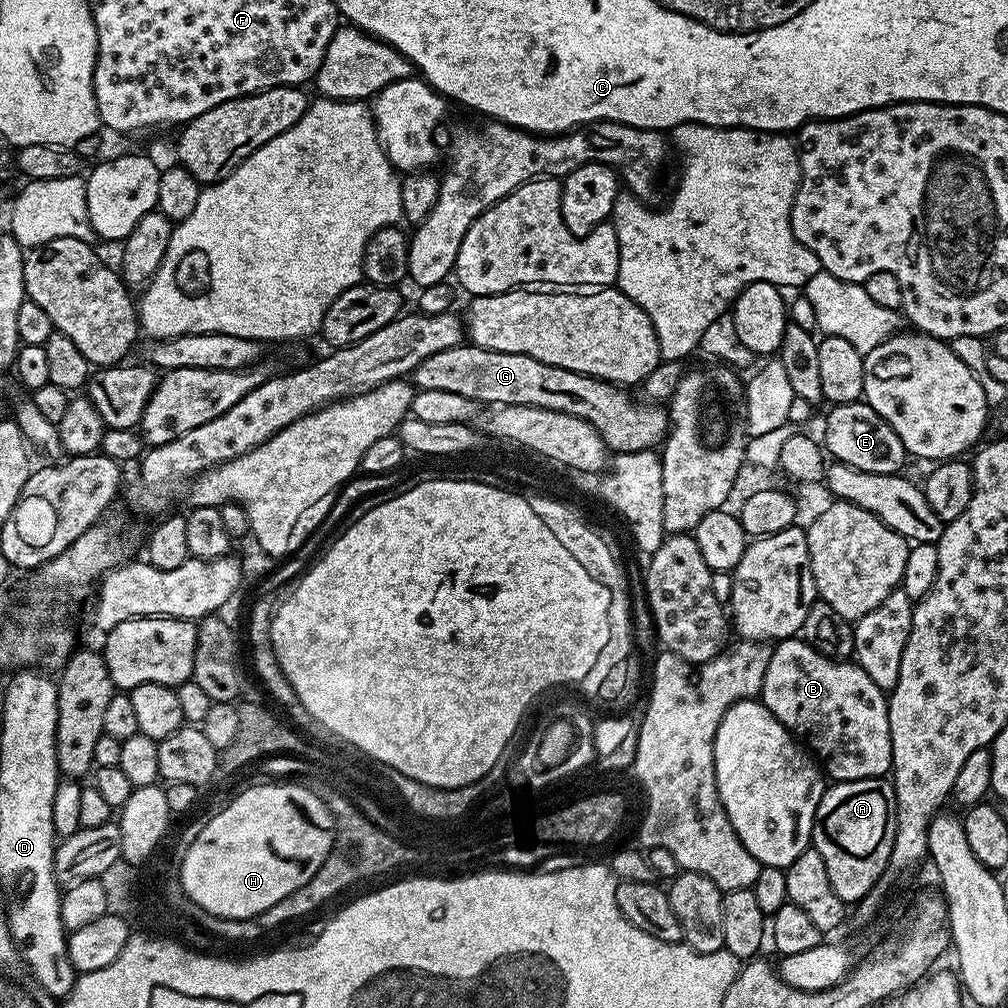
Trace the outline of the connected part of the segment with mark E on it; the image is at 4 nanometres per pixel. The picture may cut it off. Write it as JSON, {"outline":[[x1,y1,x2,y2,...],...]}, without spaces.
{"outline":[[833,404,827,410,829,412,824,420,822,444,833,461,870,474,895,476,903,469,900,467,906,461,906,453,902,438,894,434,892,427,869,404]]}

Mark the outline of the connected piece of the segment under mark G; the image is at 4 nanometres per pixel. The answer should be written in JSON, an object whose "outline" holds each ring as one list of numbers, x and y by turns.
{"outline":[[471,342,430,354,430,358,416,368,414,384,419,390,462,394,462,398,470,398,484,406,525,404,574,415,588,422,603,438,606,448,616,454,655,449,667,437,670,427,669,413,659,403,639,404,632,400,628,393,631,391,621,385,583,376,574,370,562,370,526,354,486,350]]}

